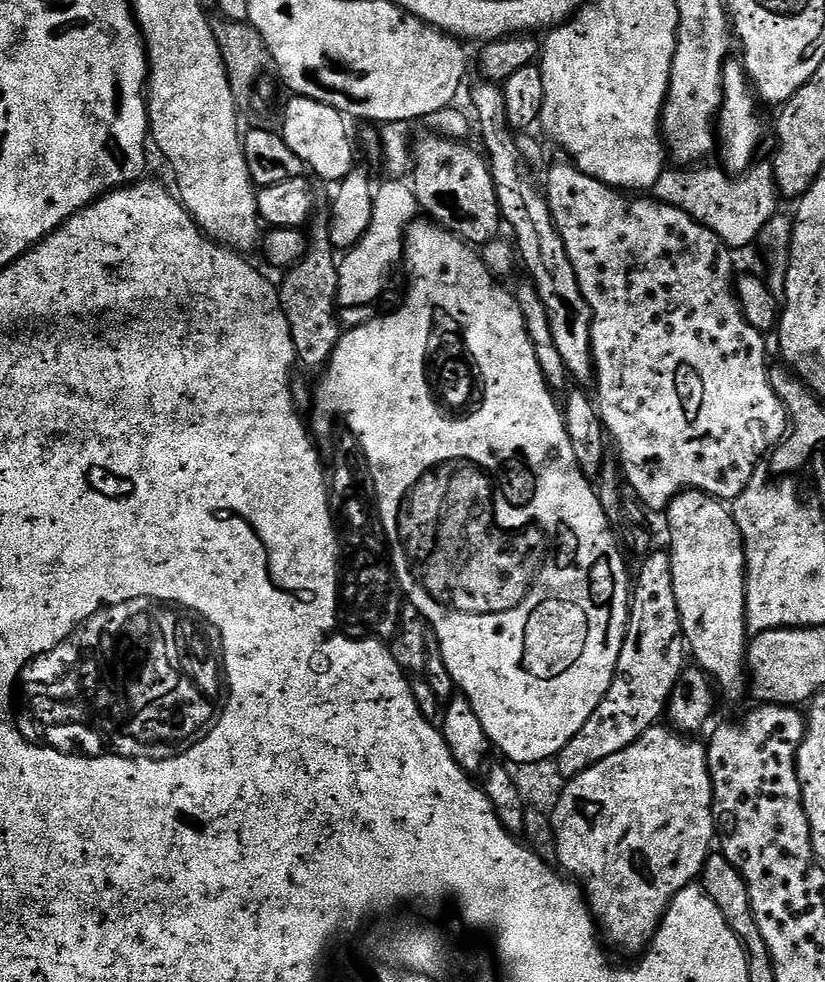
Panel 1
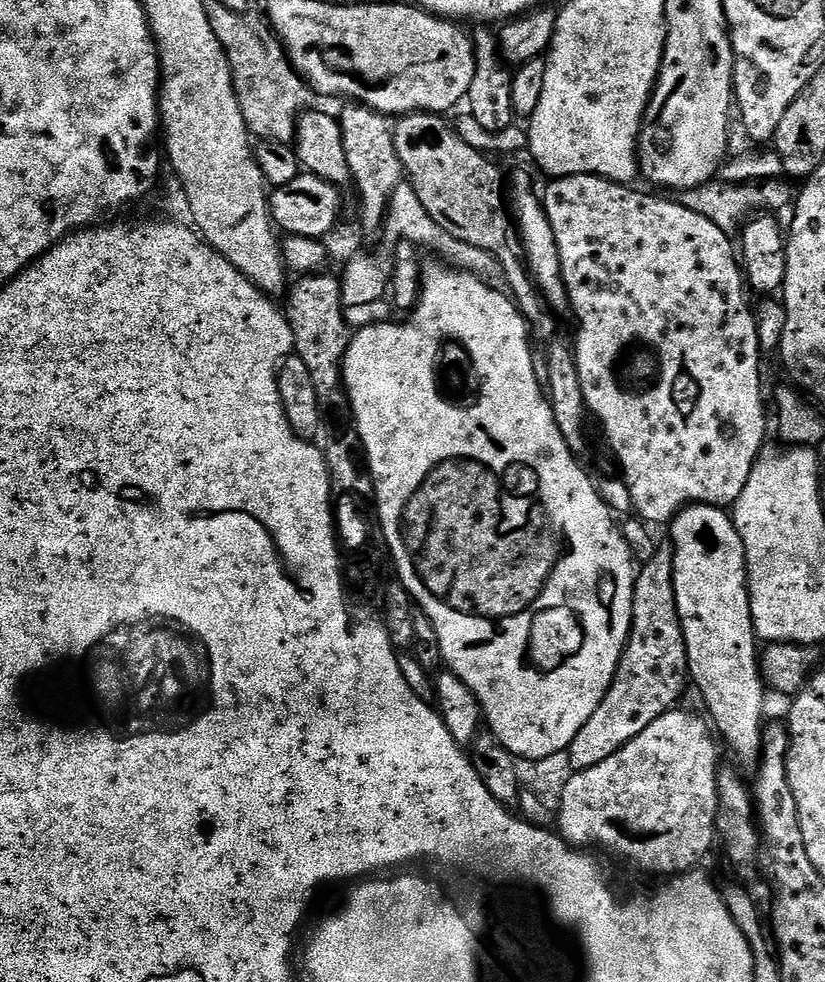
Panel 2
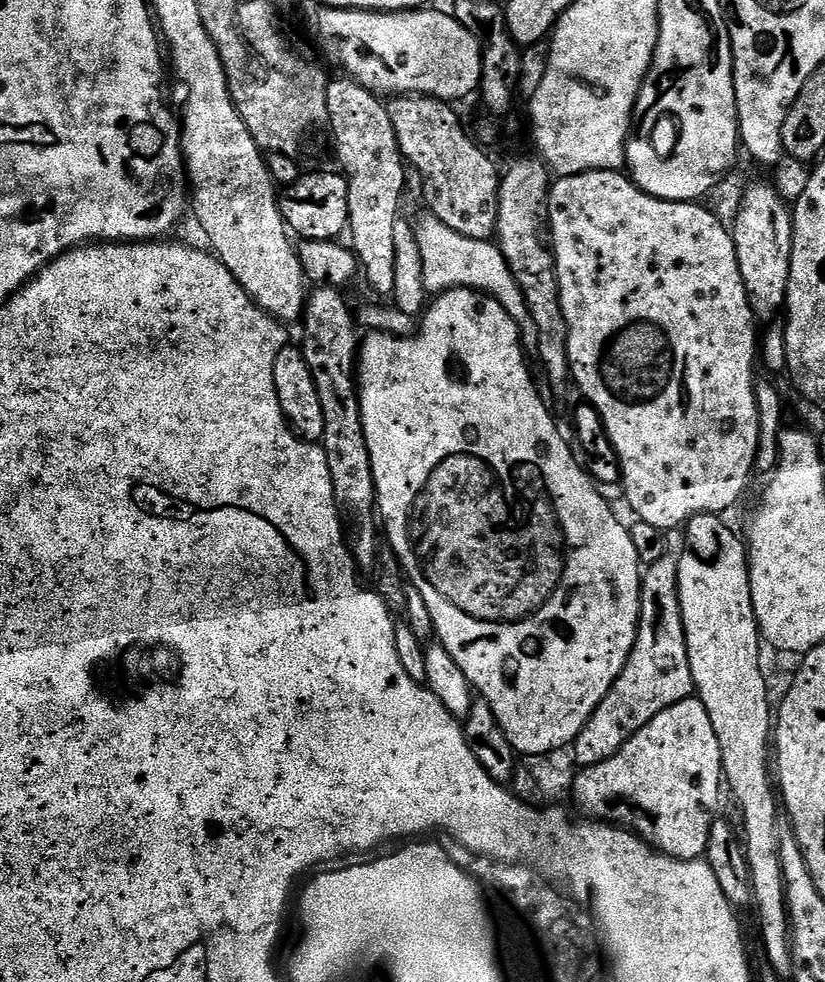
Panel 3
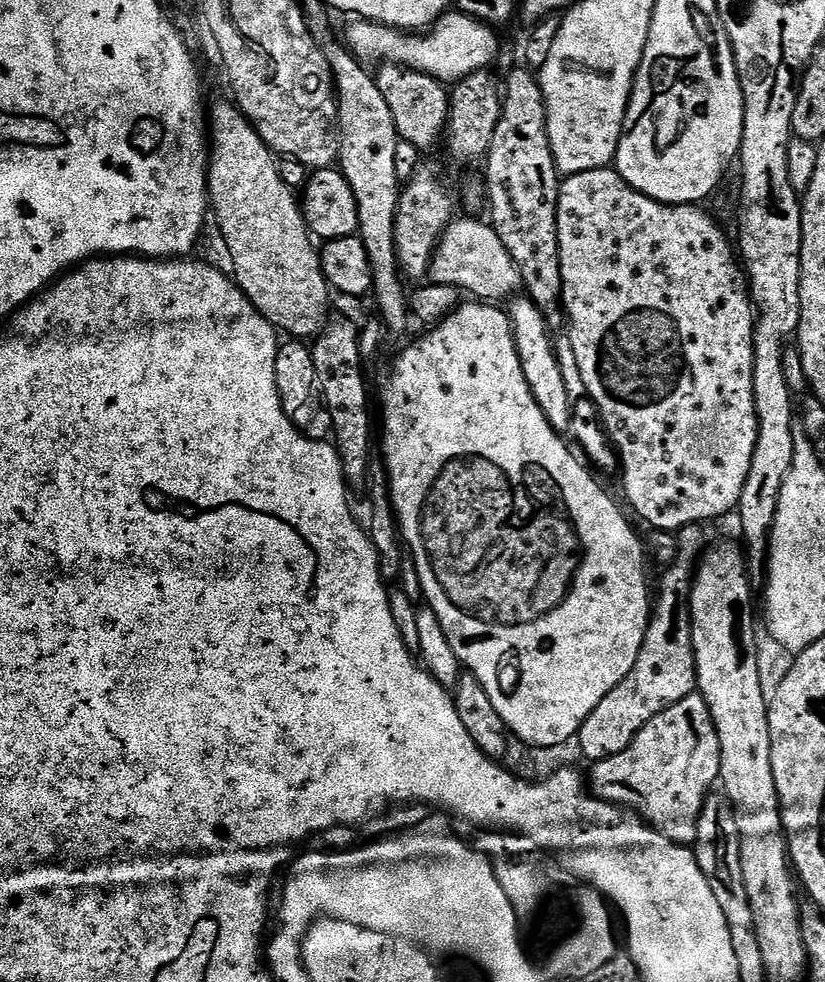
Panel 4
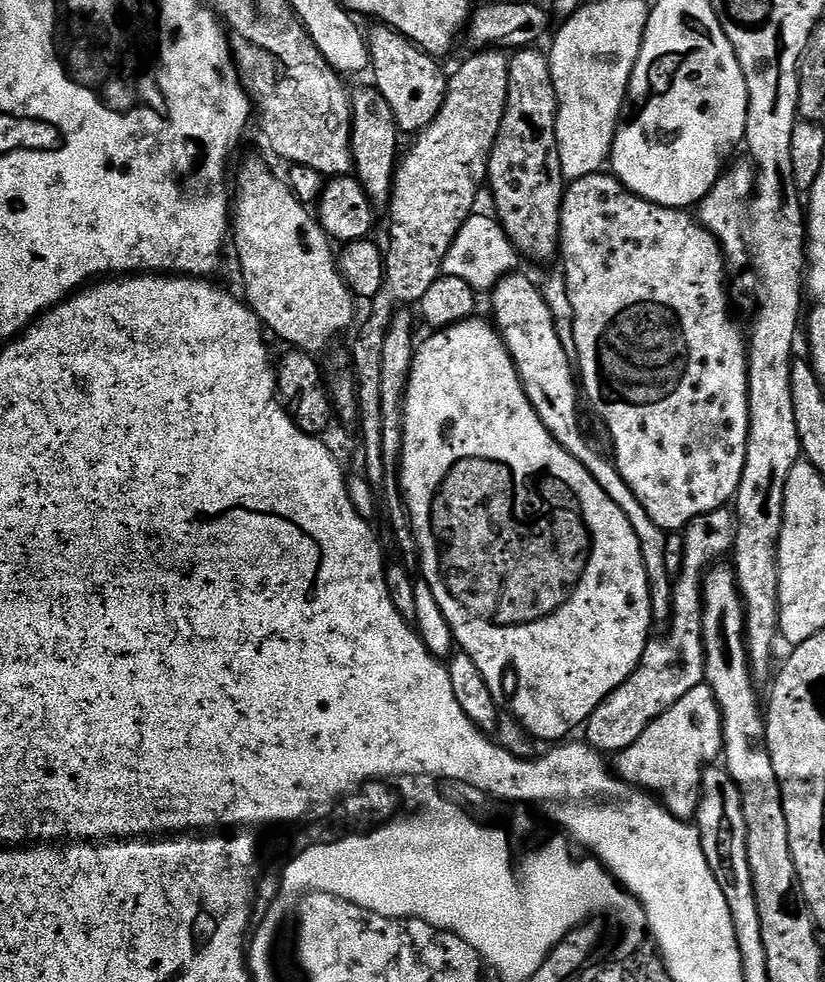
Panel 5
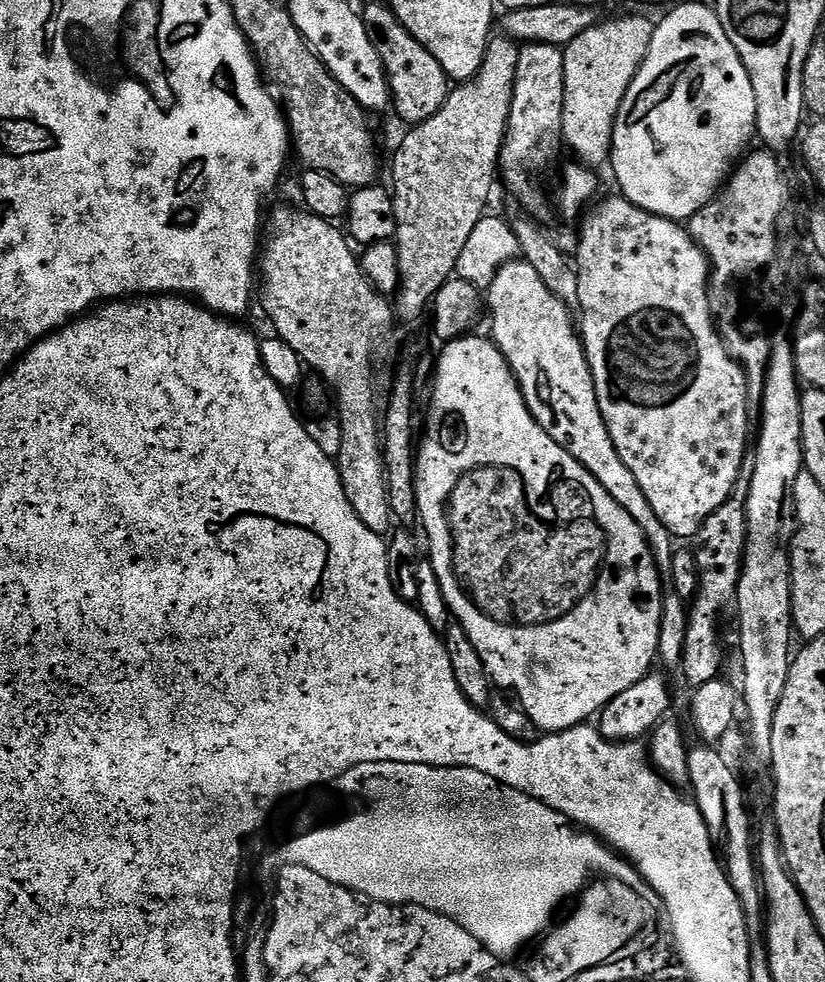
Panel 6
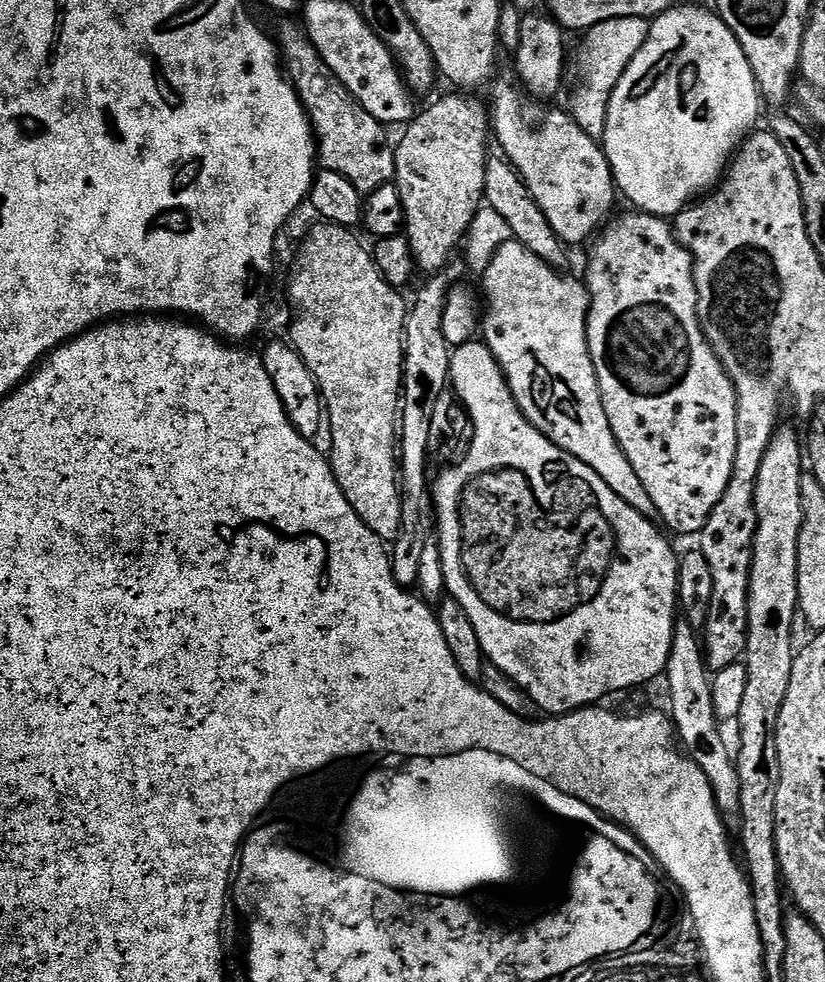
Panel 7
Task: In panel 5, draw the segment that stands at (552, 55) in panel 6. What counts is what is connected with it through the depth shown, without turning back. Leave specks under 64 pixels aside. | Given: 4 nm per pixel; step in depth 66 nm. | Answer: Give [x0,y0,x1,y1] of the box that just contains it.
[487,46,566,260]

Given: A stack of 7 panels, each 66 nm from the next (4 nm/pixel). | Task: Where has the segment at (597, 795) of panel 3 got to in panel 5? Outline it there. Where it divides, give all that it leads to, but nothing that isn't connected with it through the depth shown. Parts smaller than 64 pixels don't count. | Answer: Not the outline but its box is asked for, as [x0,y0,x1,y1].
[614,682,724,821]

